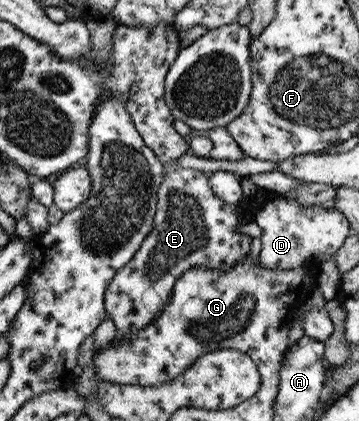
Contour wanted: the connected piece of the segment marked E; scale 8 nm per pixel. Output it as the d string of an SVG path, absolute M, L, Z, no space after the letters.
M180 168L165 171L162 181L158 186L156 193L155 214L153 215L151 231L147 237L144 237L140 247L134 252L132 259L124 265L123 268L116 270L116 274L112 276L112 280L108 282L108 286L104 290L104 309L106 309L105 319L110 319L114 329L116 329L114 341L116 339L124 339L140 329L144 329L156 313L160 313L164 309L168 297L172 291L174 281L180 277L180 273L184 273L186 269L192 267L208 267L208 269L228 269L232 267L236 261L244 259L244 255L249 253L251 237L241 233L238 225L241 222L253 221L254 215L258 209L261 209L271 198L286 199L286 201L296 201L300 205L320 205L324 209L334 207L334 195L336 190L326 183L309 183L298 184L292 190L288 190L286 194L280 194L280 197L271 197L269 194L263 195L258 193L247 204L244 201L236 204L227 204L218 199L208 186L207 173L194 170L192 168Z

